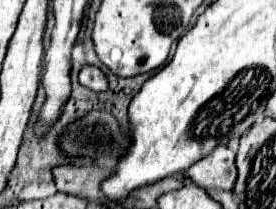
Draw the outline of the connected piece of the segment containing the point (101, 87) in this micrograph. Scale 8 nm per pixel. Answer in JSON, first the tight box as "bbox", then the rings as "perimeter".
{"bbox":[79,65,109,91],"perimeter":[[[85,65],[79,73],[79,81],[83,87],[91,89],[91,91],[107,91],[109,89],[109,81],[105,77],[105,73],[99,69],[99,67],[93,67],[93,65]]]}

